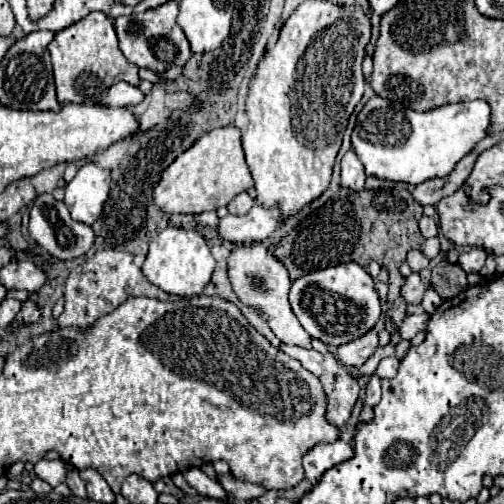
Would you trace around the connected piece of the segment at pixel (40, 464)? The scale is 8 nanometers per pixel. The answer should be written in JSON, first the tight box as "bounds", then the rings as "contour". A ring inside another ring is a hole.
{"bounds":[34,460,66,488],"contour":[[[38,460],[34,464],[34,474],[38,478],[42,478],[44,482],[48,482],[52,488],[56,488],[58,484],[64,482],[66,478],[66,470],[64,470],[64,462],[62,460]]]}

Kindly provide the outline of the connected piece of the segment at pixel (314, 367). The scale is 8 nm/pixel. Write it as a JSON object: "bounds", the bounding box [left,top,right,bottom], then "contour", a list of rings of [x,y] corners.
{"bounds":[280,344,360,426],"contour":[[[280,344],[280,350],[292,358],[296,358],[306,370],[320,378],[324,392],[328,396],[328,412],[326,418],[336,424],[344,426],[352,414],[354,404],[360,398],[360,384],[342,362],[336,360],[334,354],[320,354],[316,350],[306,350],[300,346],[286,346]]]}

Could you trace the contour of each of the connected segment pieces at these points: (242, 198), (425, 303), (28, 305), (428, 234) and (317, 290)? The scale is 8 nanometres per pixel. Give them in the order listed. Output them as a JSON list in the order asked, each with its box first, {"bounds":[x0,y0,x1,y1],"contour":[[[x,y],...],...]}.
[{"bounds":[228,192,254,214],"contour":[[[242,192],[228,204],[228,210],[230,210],[230,214],[246,214],[250,210],[252,202],[254,202],[254,198],[250,198],[248,192]]]},{"bounds":[421,288,443,315],"contour":[[[428,288],[424,293],[421,306],[426,313],[432,315],[442,302],[443,300],[440,298],[439,294],[432,288]]]},{"bounds":[16,300,40,322],"contour":[[[26,300],[26,302],[22,304],[20,314],[16,316],[16,322],[18,322],[18,320],[28,320],[28,322],[34,322],[34,320],[38,320],[38,316],[40,316],[40,312],[38,312],[36,304],[34,304],[34,302],[30,302],[30,300]]]},{"bounds":[419,215,438,239],"contour":[[[425,215],[420,219],[419,228],[424,238],[428,239],[438,235],[438,225],[435,222],[434,218]]]},{"bounds":[290,262,382,346],"contour":[[[356,262],[310,272],[292,282],[290,306],[304,330],[328,346],[342,346],[372,330],[382,314],[374,280]]]}]

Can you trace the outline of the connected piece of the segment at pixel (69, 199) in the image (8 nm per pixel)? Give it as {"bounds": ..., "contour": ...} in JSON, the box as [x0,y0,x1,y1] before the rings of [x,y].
{"bounds":[64,164,110,224],"contour":[[[84,164],[74,180],[66,186],[64,204],[70,216],[84,224],[94,224],[102,214],[110,192],[110,172],[96,164]]]}

